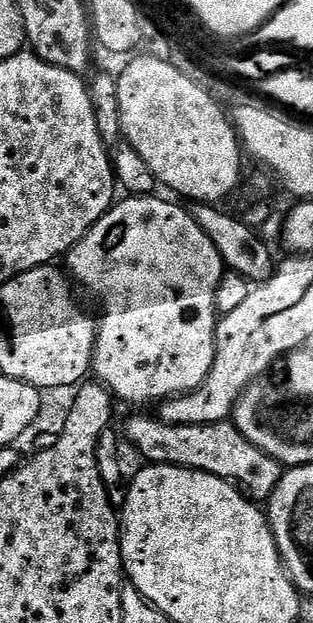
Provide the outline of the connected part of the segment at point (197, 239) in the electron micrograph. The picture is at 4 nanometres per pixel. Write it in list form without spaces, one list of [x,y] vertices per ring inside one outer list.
[[[151,194],[121,198],[66,256],[71,278],[100,302],[92,371],[124,403],[156,405],[177,395],[189,395],[204,384],[216,356],[216,290],[226,270],[224,262],[185,208],[183,211],[176,203],[156,198]]]

